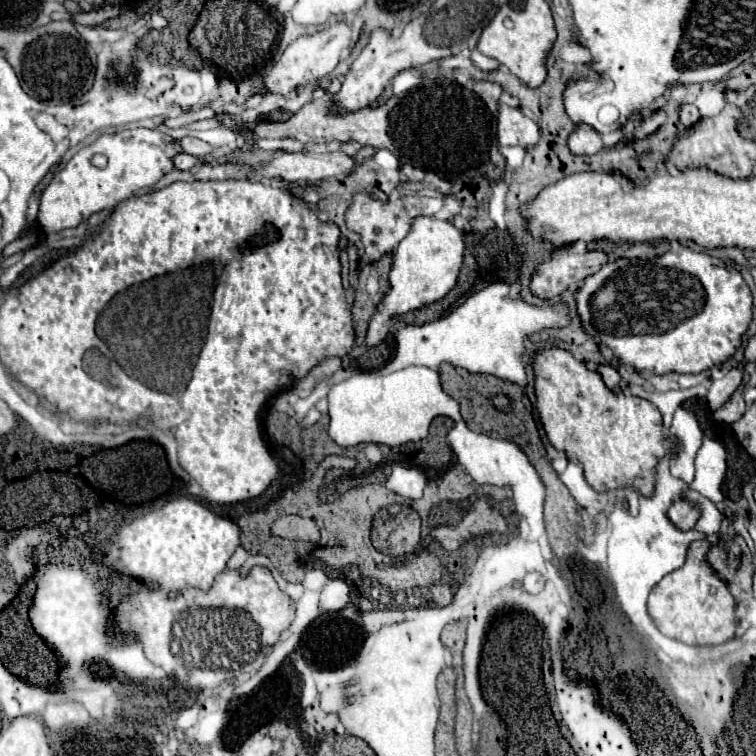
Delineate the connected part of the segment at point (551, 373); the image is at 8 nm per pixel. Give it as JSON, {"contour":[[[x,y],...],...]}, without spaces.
{"contour":[[[556,346],[538,350],[534,354],[532,370],[536,410],[550,444],[556,450],[564,450],[566,454],[574,452],[574,456],[584,466],[586,482],[596,492],[606,492],[618,486],[634,486],[636,490],[644,490],[644,494],[648,494],[648,478],[644,478],[644,474],[648,474],[648,470],[652,470],[652,466],[656,466],[656,462],[668,450],[672,450],[670,442],[662,442],[662,416],[658,408],[652,406],[648,400],[630,394],[626,396],[622,390],[610,392],[598,372],[588,370],[570,352]]]}

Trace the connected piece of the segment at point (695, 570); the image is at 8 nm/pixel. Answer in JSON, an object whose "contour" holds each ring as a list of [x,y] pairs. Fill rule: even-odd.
{"contour":[[[694,540],[688,548],[686,562],[678,570],[666,574],[648,596],[648,614],[664,636],[692,646],[716,646],[732,640],[736,632],[734,610],[736,604],[724,580],[716,576],[704,560],[710,550],[708,540]]]}

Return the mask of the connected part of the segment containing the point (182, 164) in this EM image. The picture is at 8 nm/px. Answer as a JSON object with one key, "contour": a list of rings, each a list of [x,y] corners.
{"contour":[[[182,152],[182,154],[178,154],[178,156],[174,158],[174,168],[176,168],[176,170],[192,170],[198,162],[200,162],[200,160],[198,160],[196,156],[190,156],[190,154]]]}

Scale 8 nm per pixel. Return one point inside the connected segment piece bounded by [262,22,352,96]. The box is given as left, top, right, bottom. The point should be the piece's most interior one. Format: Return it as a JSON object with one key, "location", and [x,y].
{"location":[310,58]}

